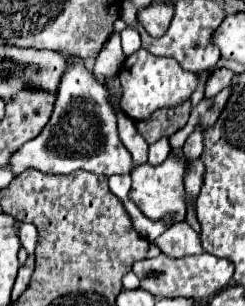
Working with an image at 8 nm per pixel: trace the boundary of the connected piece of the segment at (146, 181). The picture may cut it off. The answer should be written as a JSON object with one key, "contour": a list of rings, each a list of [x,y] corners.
{"contour":[[[172,150],[170,156],[158,164],[140,164],[132,170],[132,188],[128,198],[142,210],[144,216],[158,220],[164,214],[174,214],[180,220],[184,220],[186,216],[186,202],[184,202],[184,186],[182,186],[182,176],[184,176],[184,168],[186,168],[186,160],[182,150]]]}

